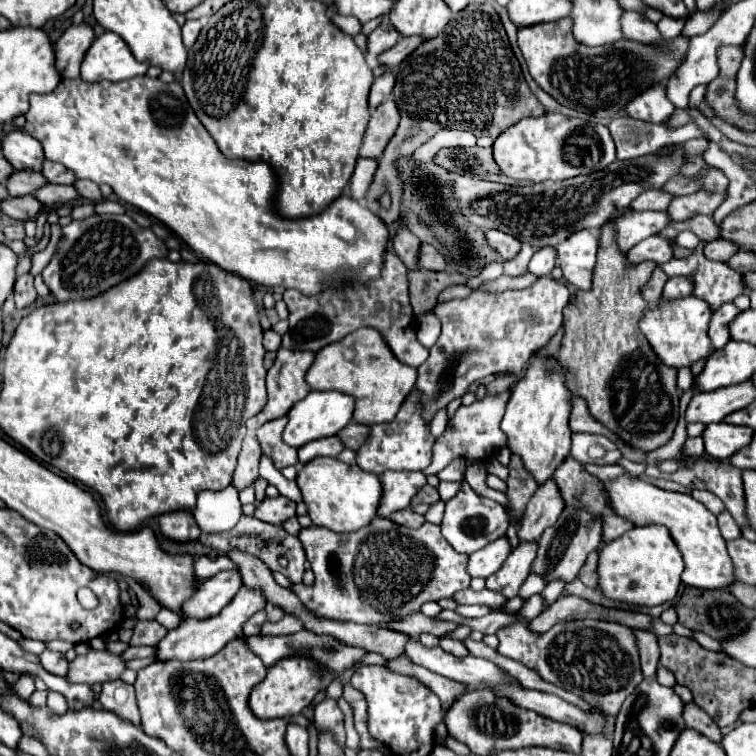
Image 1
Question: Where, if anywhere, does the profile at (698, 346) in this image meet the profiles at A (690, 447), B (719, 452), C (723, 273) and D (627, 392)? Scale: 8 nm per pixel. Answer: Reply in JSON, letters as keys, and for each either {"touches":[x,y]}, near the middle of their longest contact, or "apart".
{"A":"apart","B":"apart","C":{"touches":[704,301]},"D":{"touches":[650,344]}}

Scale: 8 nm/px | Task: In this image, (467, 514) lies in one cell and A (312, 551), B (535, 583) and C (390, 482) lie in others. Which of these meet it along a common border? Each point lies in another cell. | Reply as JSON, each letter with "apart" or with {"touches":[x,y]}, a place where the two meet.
{"A":{"touches":[449,543]},"B":"apart","C":"apart"}

